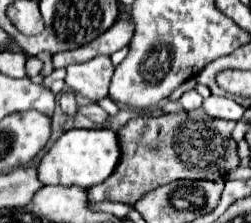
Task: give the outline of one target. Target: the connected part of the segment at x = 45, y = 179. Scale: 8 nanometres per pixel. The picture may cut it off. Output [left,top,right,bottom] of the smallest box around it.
[39,128,121,188]

